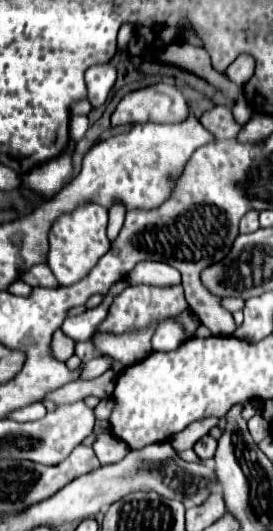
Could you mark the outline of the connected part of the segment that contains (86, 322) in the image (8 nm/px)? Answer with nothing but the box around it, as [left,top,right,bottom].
[61,280,128,340]

